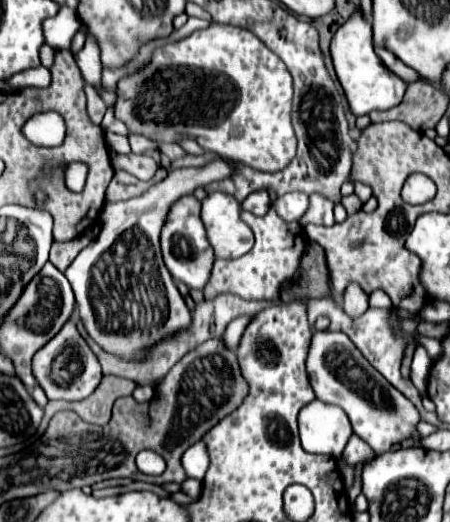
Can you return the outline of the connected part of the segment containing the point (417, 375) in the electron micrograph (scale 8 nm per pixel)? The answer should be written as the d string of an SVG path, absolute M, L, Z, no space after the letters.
M418 344L413 355L413 384L417 388L425 388L429 380L429 370L431 370L431 358L427 350Z

